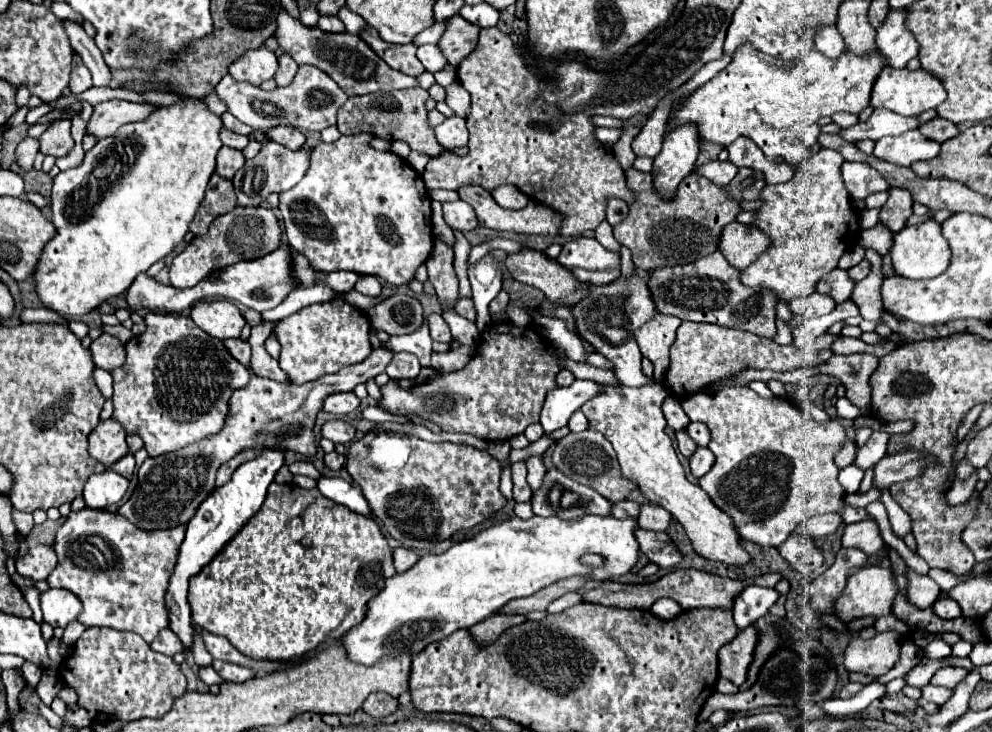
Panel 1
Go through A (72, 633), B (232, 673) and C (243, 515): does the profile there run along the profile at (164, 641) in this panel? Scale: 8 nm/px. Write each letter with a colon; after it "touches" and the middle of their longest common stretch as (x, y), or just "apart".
A: apart
B: apart
C: touches (178, 636)

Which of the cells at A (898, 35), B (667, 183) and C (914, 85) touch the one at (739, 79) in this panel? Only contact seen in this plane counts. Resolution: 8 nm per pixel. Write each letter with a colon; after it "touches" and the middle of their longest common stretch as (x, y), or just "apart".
A: touches (883, 56)
B: touches (687, 123)
C: touches (874, 83)

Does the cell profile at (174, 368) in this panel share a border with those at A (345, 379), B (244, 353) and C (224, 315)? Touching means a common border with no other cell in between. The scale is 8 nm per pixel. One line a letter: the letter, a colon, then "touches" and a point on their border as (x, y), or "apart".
A: touches (211, 435)
B: touches (232, 355)
C: touches (203, 329)

